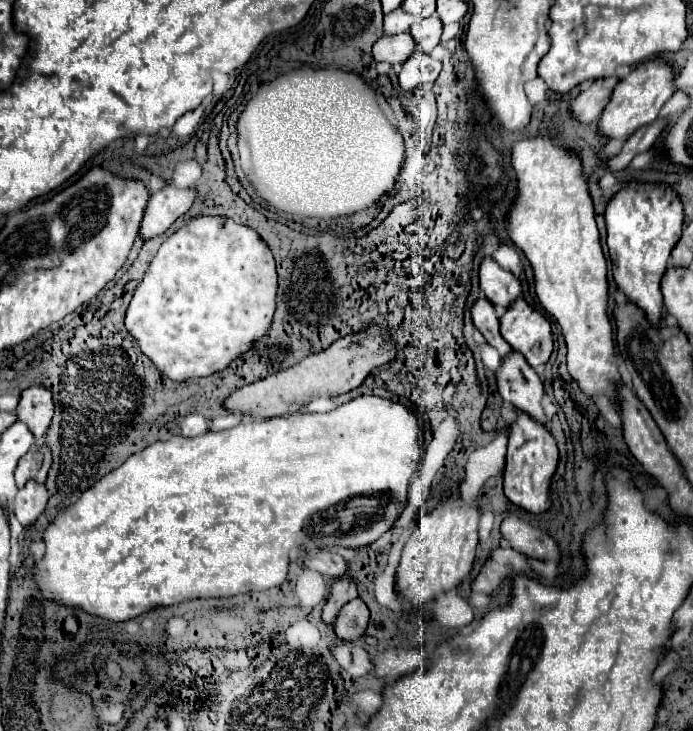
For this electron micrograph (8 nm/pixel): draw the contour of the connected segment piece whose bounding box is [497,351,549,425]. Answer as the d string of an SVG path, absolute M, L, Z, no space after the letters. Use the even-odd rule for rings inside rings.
M513 351L507 359L503 359L501 371L497 375L497 385L501 397L511 401L519 411L527 413L541 425L549 423L541 405L545 393L543 383L539 375L521 357L521 353Z

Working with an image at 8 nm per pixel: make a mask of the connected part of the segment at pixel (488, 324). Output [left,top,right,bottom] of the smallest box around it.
[471,299,511,357]

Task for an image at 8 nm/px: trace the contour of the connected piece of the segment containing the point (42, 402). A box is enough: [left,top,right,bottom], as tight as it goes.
[17,387,53,439]

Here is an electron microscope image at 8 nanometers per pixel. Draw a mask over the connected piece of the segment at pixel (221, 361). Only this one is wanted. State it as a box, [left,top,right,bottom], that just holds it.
[125,215,277,381]

